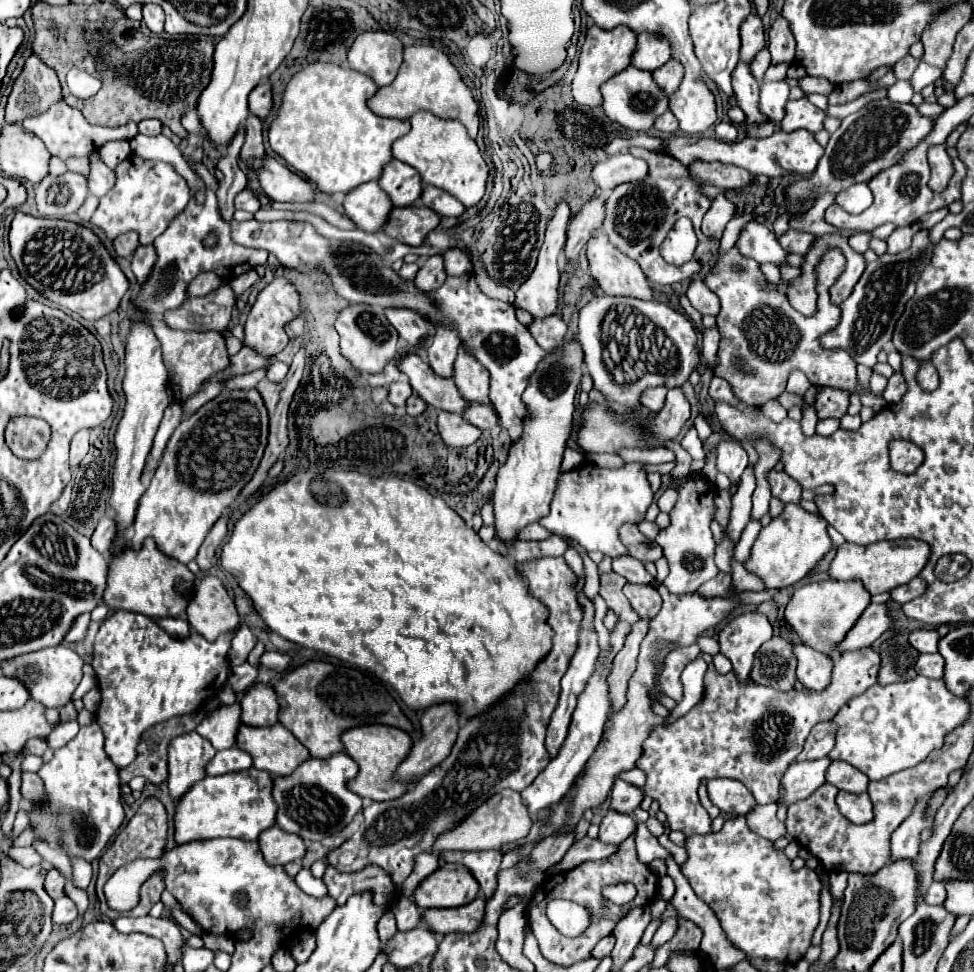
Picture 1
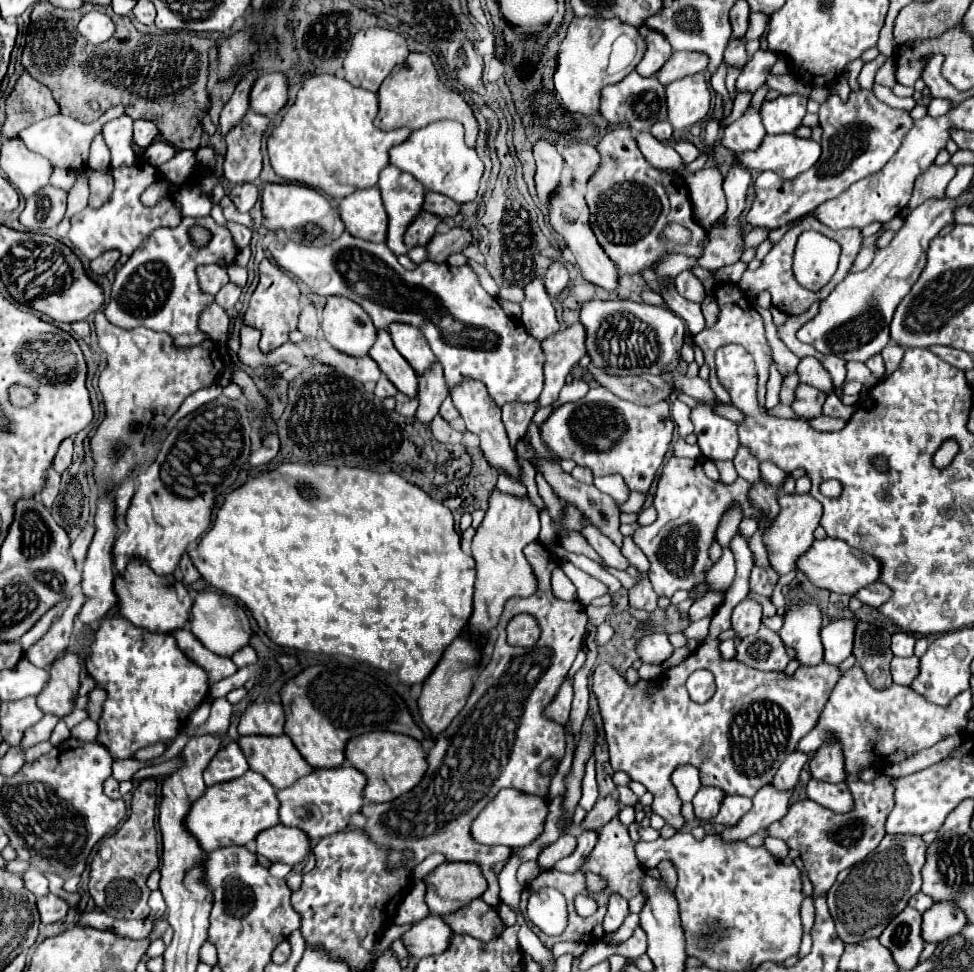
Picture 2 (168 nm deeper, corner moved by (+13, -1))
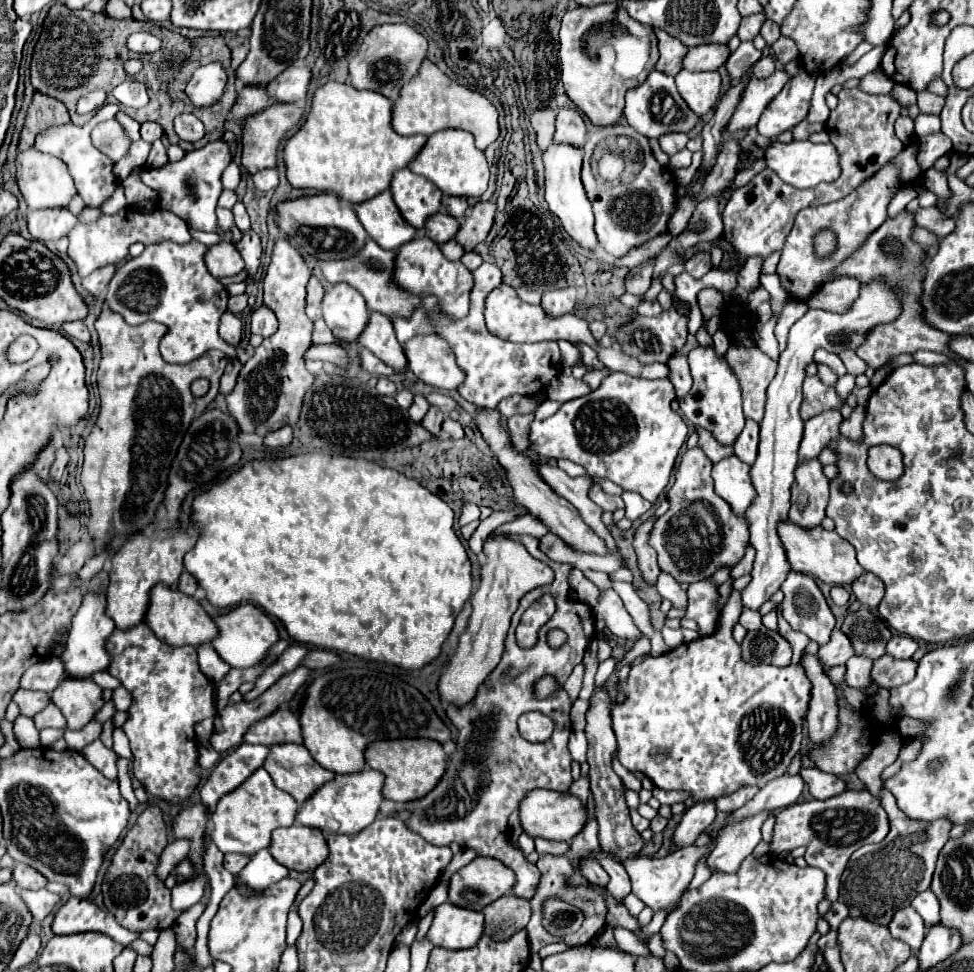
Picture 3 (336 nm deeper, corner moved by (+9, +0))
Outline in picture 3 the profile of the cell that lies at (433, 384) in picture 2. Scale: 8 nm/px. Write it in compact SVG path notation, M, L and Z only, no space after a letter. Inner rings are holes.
M429 407L429 411L427 411L427 415L425 415L425 419L423 419L423 427L431 433L431 435L435 435L435 437L439 437L439 431L441 431L441 423L443 423L443 413L441 411L437 411L435 407Z

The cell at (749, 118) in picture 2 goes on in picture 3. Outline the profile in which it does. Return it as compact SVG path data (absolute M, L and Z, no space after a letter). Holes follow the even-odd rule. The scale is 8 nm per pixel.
M653 264L642 267L633 276L633 279L629 279L629 281L625 283L627 293L631 293L631 295L643 295L643 293L649 289L649 285L651 285L653 270Z

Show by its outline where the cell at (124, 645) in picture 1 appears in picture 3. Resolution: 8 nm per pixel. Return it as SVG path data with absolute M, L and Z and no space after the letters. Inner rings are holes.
M145 623L129 631L115 629L109 651L113 651L109 673L133 695L129 719L123 725L133 751L133 775L147 793L179 805L201 781L195 725L215 715L213 683L201 673L193 647L169 647Z

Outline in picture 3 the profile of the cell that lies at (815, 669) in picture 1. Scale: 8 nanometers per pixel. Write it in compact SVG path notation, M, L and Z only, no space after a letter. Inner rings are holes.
M789 571L787 579L781 585L781 591L785 593L785 599L781 603L781 615L785 617L785 621L795 629L801 631L805 635L809 635L811 641L817 641L819 645L829 641L831 631L835 629L835 617L821 593L821 589L817 587L815 579L811 575L805 573L797 573L797 571Z

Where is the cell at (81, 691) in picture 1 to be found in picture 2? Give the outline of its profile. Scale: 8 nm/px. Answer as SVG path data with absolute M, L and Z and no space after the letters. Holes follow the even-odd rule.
M83 670L80 674L80 688L78 696L85 696L96 687L96 682L89 676L87 671Z

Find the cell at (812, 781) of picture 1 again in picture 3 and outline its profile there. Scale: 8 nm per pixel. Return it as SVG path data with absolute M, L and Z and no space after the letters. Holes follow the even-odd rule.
M765 813L765 815L755 815L753 819L747 819L745 823L733 823L733 825L729 825L729 827L723 827L721 831L719 831L719 839L717 839L717 847L709 853L709 857L707 857L707 867L713 871L713 873L735 873L739 867L741 867L741 863L743 863L743 859L747 857L747 855L751 855L753 853L753 849L757 847L757 843L761 841L761 825L763 825L763 821L769 817L769 813Z

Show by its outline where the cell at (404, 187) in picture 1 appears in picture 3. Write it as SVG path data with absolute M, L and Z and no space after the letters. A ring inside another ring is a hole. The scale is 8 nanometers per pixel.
M409 169L393 175L391 193L401 215L419 231L423 229L425 221L441 209L443 193L439 187L425 177L411 173Z

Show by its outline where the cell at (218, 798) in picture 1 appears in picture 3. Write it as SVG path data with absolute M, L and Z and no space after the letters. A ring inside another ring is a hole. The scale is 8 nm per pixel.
M261 767L253 779L245 781L245 787L237 787L217 803L217 811L213 811L213 835L211 839L219 847L221 853L241 853L253 857L257 851L267 849L271 845L271 833L277 827L289 827L295 821L299 803L285 791L273 785L271 775Z

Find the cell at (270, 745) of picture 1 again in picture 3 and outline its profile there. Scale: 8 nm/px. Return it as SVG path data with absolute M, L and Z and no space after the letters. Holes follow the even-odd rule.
M293 743L271 747L271 755L263 767L269 771L273 783L287 791L297 803L305 803L321 785L335 777L333 771L315 763L303 745Z

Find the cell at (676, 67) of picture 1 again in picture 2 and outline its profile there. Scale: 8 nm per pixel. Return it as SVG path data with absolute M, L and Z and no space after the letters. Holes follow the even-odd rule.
M673 52L671 58L663 64L663 68L655 74L657 80L667 86L679 78L703 72L707 68L705 54L699 52Z

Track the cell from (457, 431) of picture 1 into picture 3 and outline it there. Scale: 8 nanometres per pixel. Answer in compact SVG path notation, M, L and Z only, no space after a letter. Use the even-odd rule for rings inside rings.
M447 417L443 421L443 437L447 437L447 439L461 439L461 435L463 435L461 425L457 421L453 421L453 419Z

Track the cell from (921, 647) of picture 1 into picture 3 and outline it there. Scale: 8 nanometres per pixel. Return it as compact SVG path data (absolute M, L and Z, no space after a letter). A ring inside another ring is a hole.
M893 635L887 643L887 653L895 659L909 659L917 649L919 649L917 641L905 635Z

